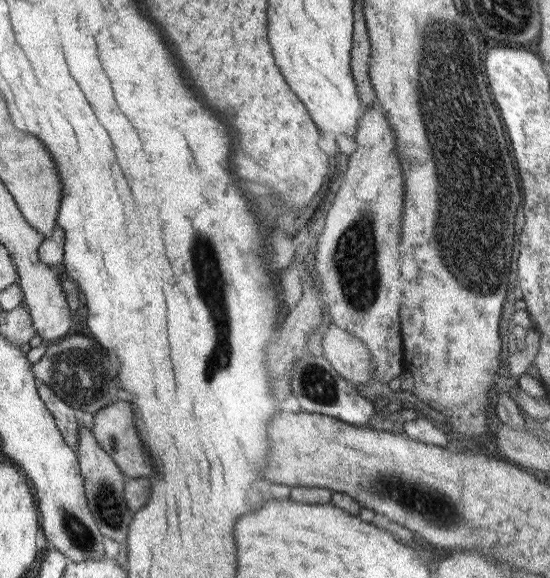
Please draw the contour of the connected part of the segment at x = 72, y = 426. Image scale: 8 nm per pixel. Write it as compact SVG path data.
M36 381L36 391L42 403L53 417L63 442L75 451L77 449L79 425L74 418L72 408L69 408L61 399L58 399L54 392L50 391L44 383Z

